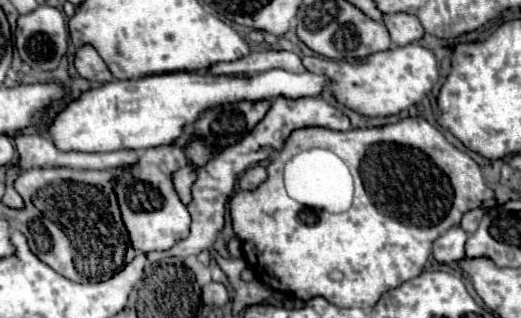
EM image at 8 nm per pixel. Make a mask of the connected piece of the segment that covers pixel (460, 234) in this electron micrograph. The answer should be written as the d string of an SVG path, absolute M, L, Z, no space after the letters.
M451 227L433 243L433 257L439 263L455 263L465 257L467 233L461 227Z

